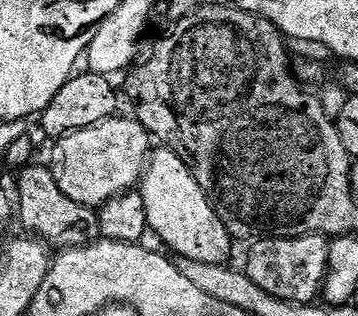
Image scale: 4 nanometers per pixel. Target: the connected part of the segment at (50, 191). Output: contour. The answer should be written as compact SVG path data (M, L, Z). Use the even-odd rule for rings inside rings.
M31 166L17 173L18 198L16 194L16 216L22 219L27 233L33 234L43 244L54 250L67 248L83 248L85 244L93 244L99 239L98 213L95 209L84 206L80 202L72 202L60 186L56 186L56 178L49 167Z

